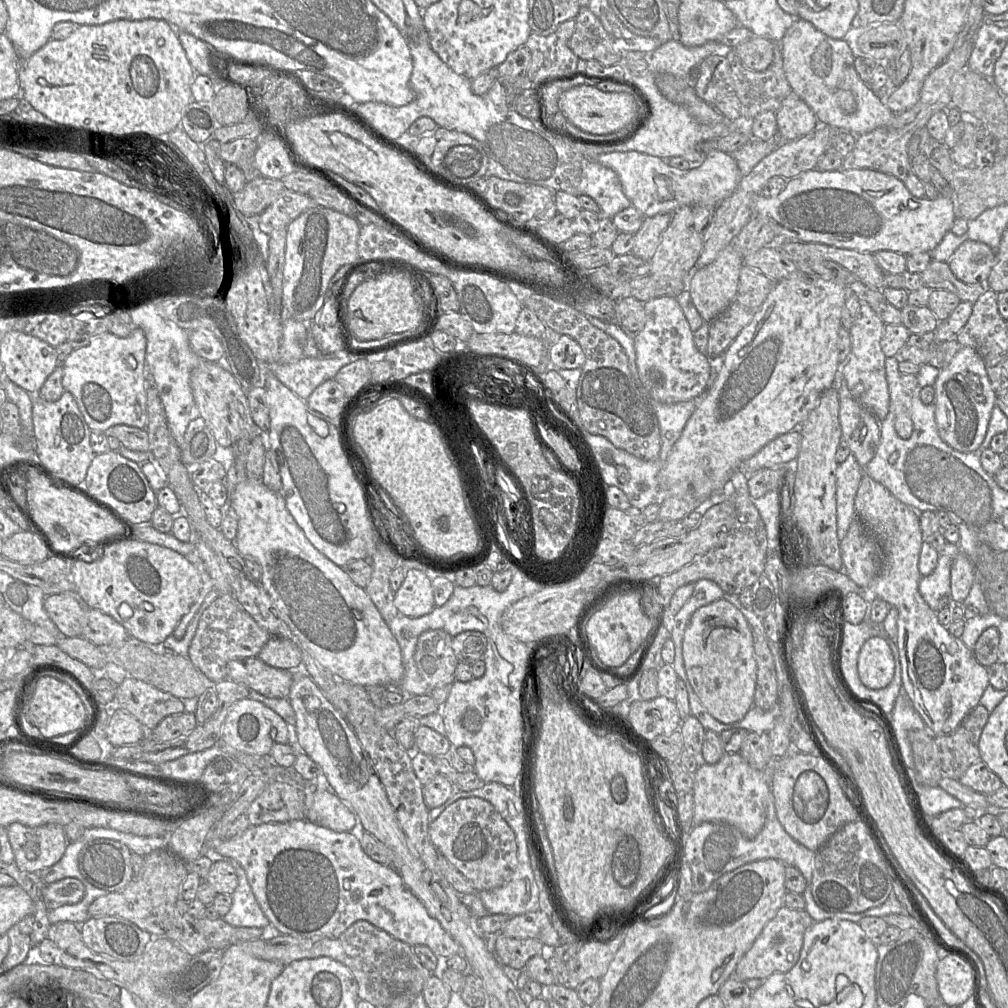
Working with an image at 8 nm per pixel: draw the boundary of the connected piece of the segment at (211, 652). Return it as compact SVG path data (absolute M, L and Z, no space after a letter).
M232 593L220 594L202 613L189 646L188 658L212 683L216 683L227 678L228 662L237 658L258 656L270 637L270 634L244 610Z

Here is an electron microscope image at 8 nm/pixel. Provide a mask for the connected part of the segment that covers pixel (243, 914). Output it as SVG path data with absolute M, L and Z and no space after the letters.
M232 858L227 859L235 869L238 886L232 893L232 906L229 912L221 917L223 921L233 927L252 927L263 930L272 929L270 922L262 912L248 883L245 870Z

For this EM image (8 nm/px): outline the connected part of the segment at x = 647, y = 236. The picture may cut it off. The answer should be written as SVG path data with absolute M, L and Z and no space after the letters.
M661 213L644 217L641 228L634 234L631 253L644 260L651 260L673 213Z

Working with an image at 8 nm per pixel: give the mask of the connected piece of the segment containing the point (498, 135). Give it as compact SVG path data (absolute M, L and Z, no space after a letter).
M425 27L418 37L406 39L413 59L410 87L415 98L409 104L398 107L380 102L351 102L351 109L365 122L386 137L397 140L415 120L428 116L439 127L464 132L482 144L488 157L487 177L545 186L554 192L565 191L577 197L589 196L599 205L600 218L612 219L632 205L614 170L587 159L574 150L574 143L542 130L536 121L521 116L515 109L499 110L487 94L474 94L471 80L455 73L432 50Z

